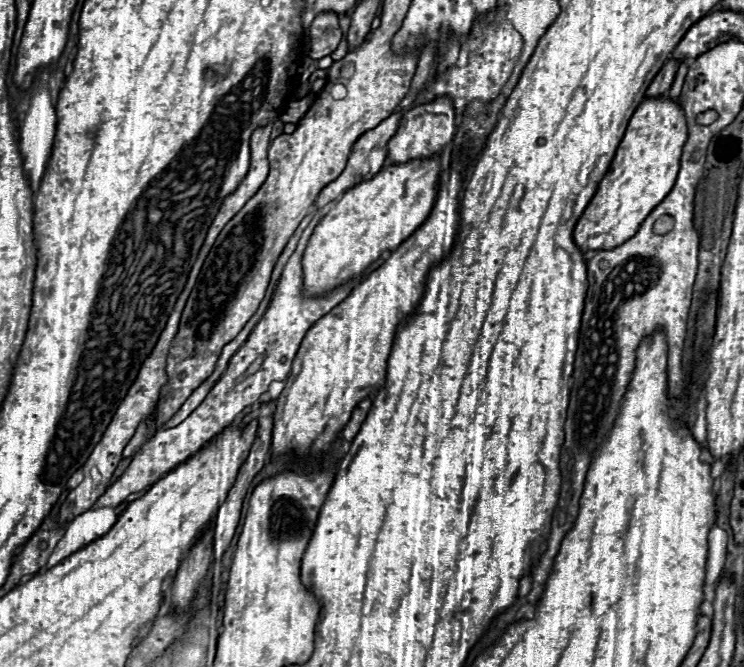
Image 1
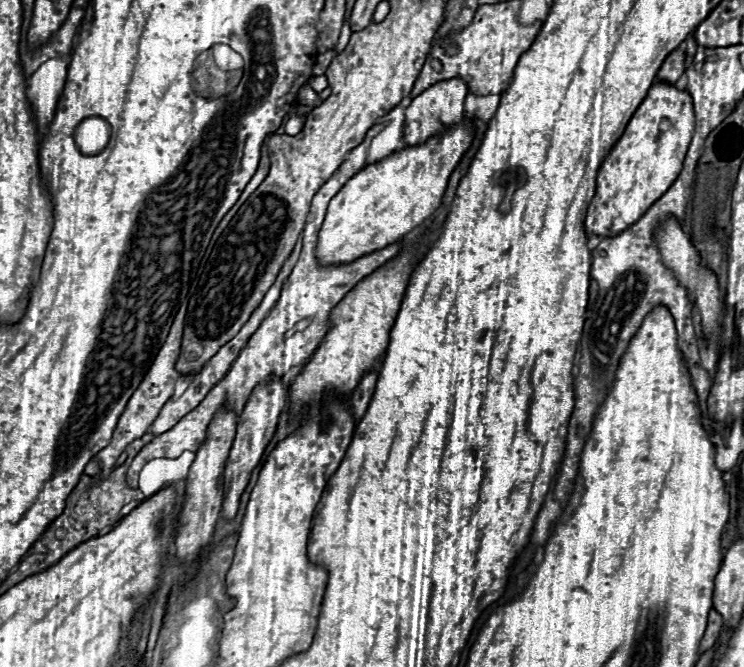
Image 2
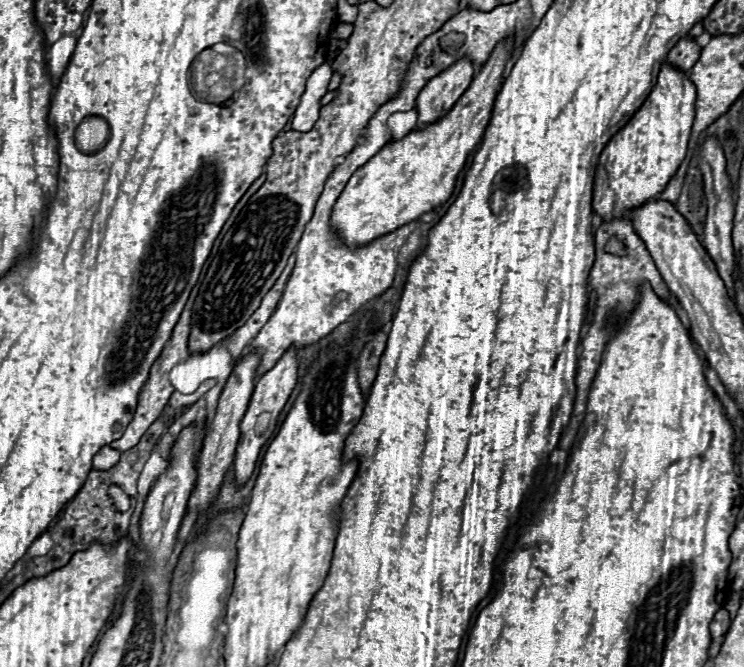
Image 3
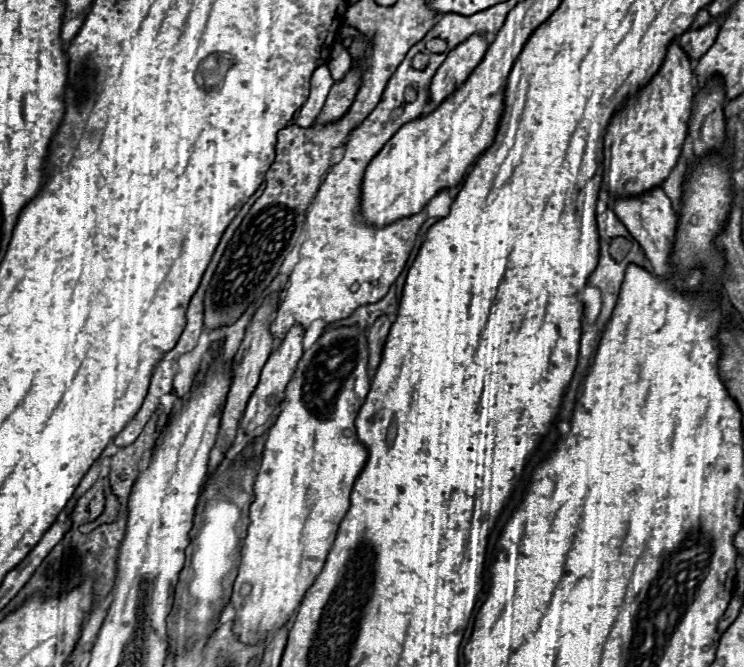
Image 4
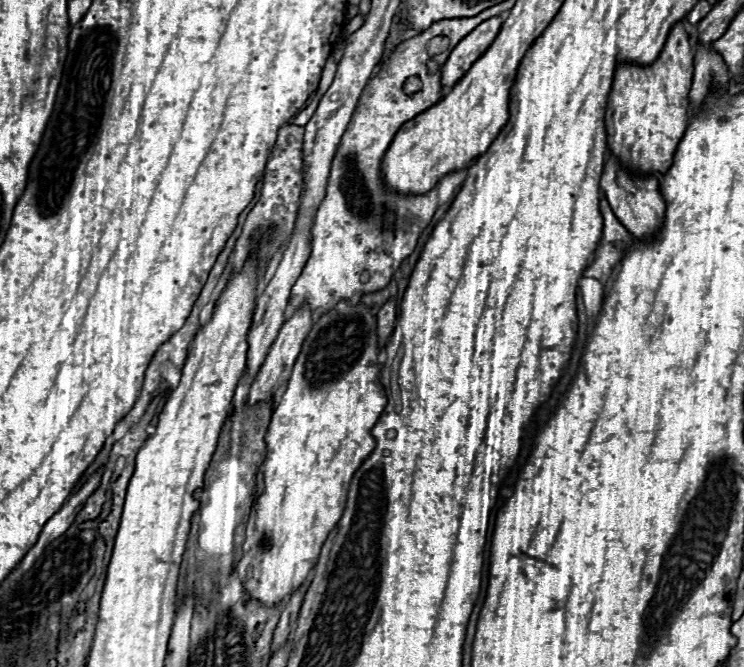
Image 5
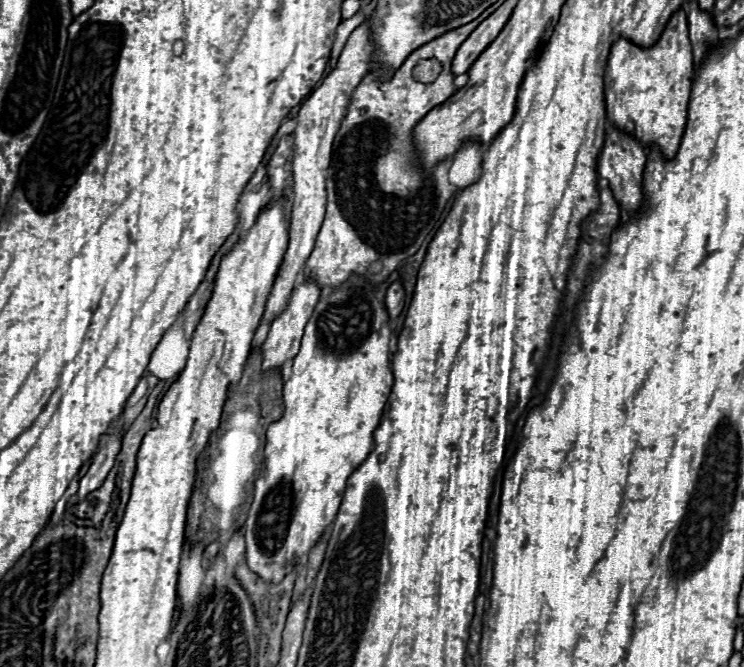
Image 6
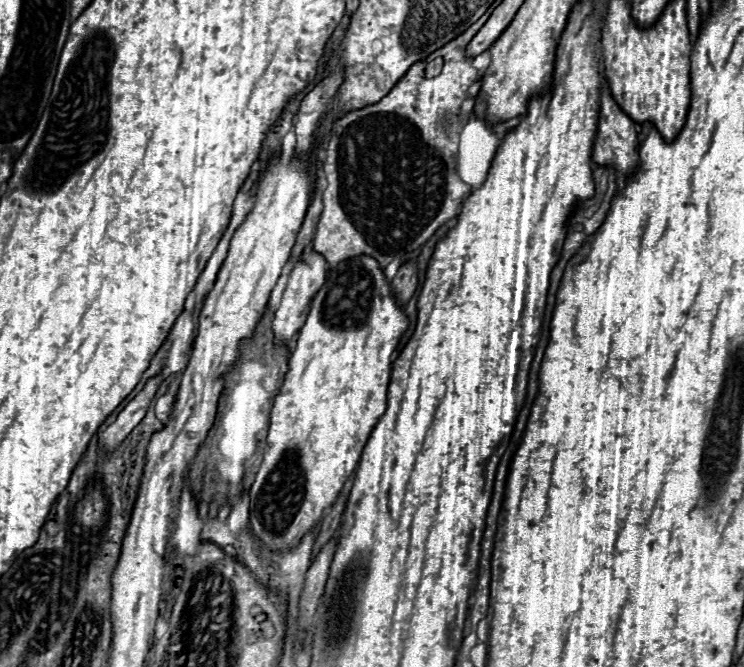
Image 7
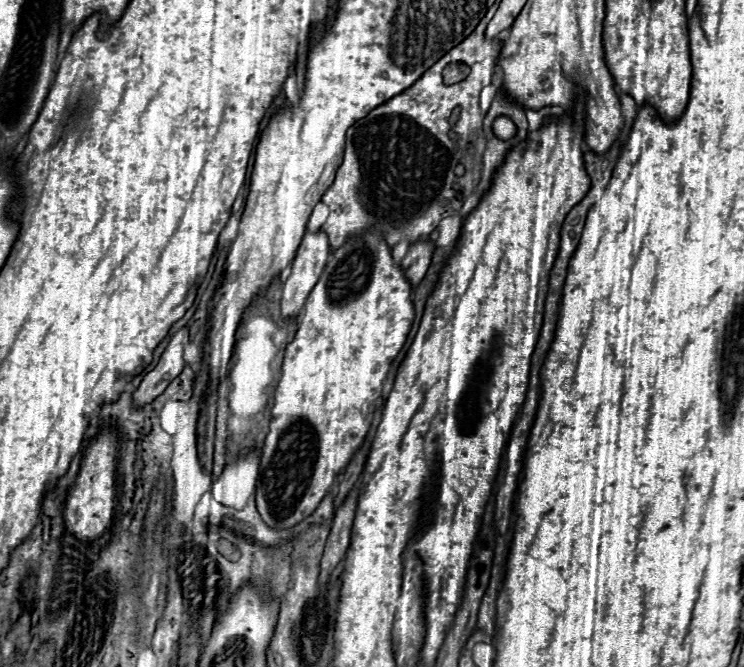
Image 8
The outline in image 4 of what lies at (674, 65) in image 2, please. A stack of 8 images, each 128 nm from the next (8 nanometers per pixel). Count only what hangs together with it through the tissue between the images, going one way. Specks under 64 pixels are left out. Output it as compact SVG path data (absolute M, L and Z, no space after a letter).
M712 18L702 28L684 32L680 36L680 46L684 48L684 52L690 58L700 58L714 44L714 40L718 36L718 30L720 30L720 24L722 24L722 18Z

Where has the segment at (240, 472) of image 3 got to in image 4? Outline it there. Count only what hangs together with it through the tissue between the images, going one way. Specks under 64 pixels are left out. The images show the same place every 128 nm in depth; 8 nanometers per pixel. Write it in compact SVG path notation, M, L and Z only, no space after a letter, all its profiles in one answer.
M294 324L294 326L286 332L286 336L284 336L284 340L280 342L280 346L276 348L276 352L274 352L274 354L268 358L268 362L264 364L262 374L260 374L260 382L258 382L256 390L252 392L252 396L250 396L250 400L248 400L244 418L242 418L242 422L240 422L242 430L244 430L248 436L252 436L252 432L254 432L258 426L262 426L262 424L268 420L268 416L272 414L272 410L284 400L284 390L286 390L286 386L288 386L288 380L292 378L292 372L294 372L294 368L296 368L296 364L298 364L298 360L300 360L300 356L302 356L302 352L304 352L304 348L302 348L302 338L304 338L304 326L302 326L302 324Z

